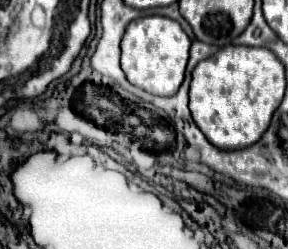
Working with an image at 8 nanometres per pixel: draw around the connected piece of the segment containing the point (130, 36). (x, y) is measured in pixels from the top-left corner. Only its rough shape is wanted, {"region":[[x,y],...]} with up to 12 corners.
{"region":[[138,18],[122,38],[134,86],[172,96],[190,38],[176,20]]}

